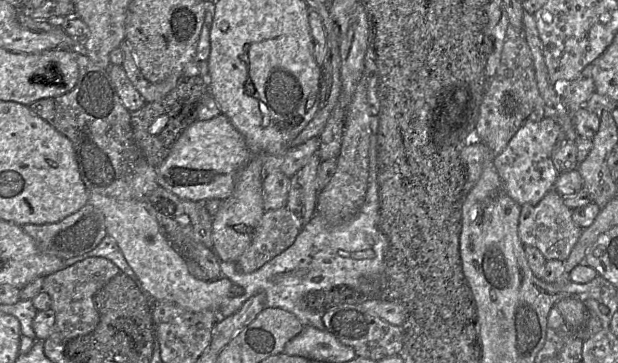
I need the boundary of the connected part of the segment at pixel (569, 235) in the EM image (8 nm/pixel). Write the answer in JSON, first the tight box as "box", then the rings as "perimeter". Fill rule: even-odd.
{"box":[518,189,582,261],"perimeter":[[[555,189],[549,191],[537,204],[521,206],[518,231],[522,244],[536,247],[547,260],[565,261],[578,241],[582,228],[572,218],[572,209],[567,207]]]}

